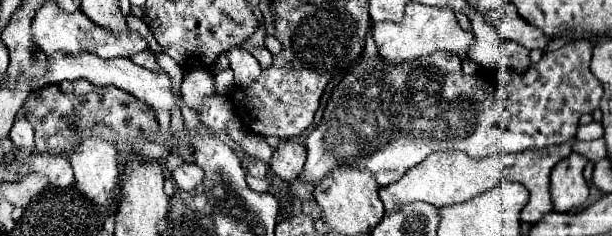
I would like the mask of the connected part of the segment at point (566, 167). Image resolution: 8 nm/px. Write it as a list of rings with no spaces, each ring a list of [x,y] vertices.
[[[571,153],[561,159],[551,173],[551,195],[555,203],[555,211],[573,211],[585,205],[589,187],[583,179],[583,167],[587,163],[585,155]]]

